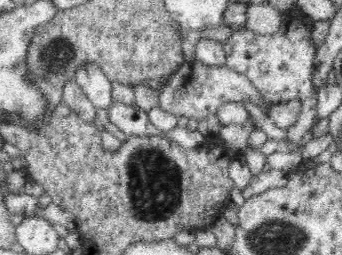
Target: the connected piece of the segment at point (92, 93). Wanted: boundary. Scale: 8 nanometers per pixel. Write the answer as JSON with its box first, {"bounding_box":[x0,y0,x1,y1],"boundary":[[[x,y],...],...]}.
{"bounding_box":[74,64,114,109],"boundary":[[[97,64],[82,66],[74,76],[91,103],[99,109],[109,109],[114,99],[111,96],[111,83]]]}

